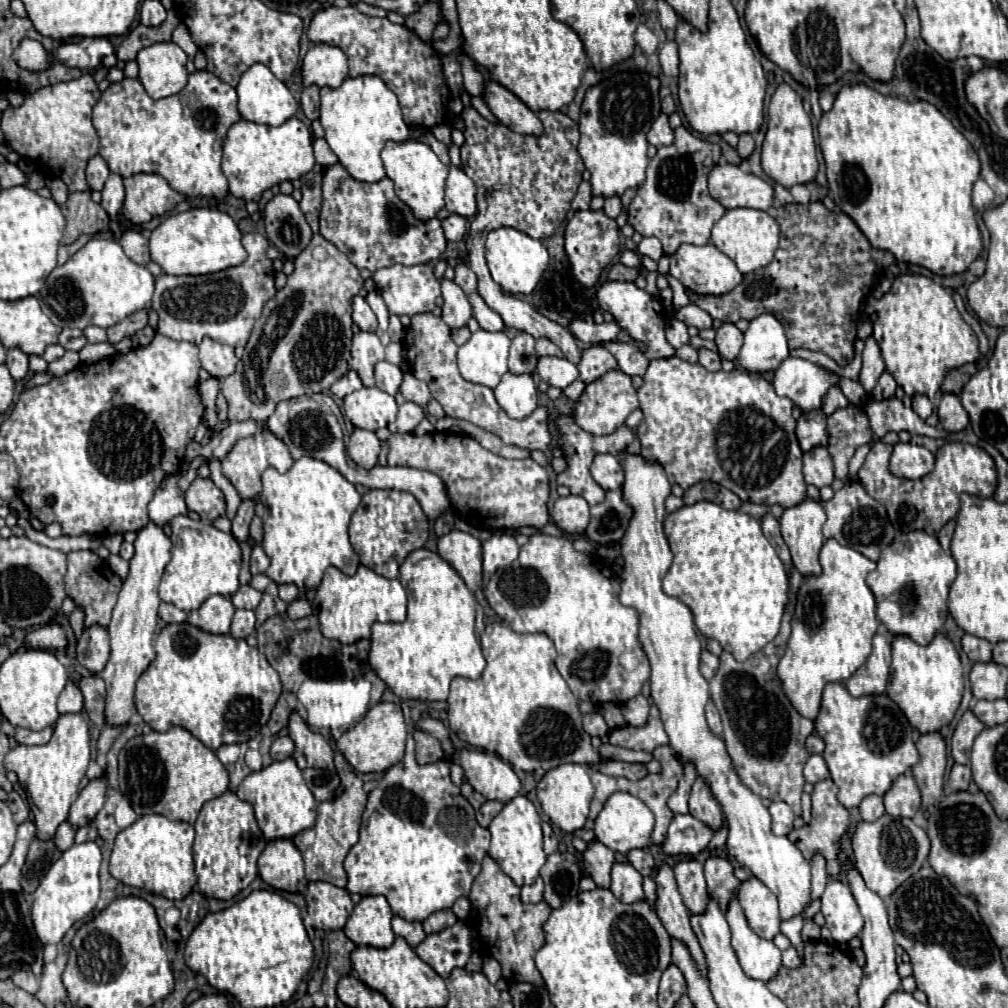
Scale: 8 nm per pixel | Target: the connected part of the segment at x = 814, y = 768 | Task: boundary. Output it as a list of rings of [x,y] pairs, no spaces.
[[[817,754],[815,756],[809,756],[809,760],[805,764],[805,770],[803,770],[803,776],[811,784],[817,784],[821,780],[827,780],[829,778],[829,768],[827,768],[823,756],[817,756]]]

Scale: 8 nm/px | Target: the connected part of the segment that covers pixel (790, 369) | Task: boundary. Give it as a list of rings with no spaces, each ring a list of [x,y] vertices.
[[[787,358],[775,370],[777,396],[789,398],[801,412],[823,408],[823,398],[833,386],[839,386],[841,376],[821,364],[803,358]]]

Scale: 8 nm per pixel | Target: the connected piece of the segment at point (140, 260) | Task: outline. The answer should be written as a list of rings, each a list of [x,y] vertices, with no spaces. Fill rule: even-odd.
[[[125,230],[123,236],[119,238],[121,248],[125,250],[125,254],[135,262],[135,264],[149,264],[149,248],[147,248],[147,240],[137,232],[137,230]]]

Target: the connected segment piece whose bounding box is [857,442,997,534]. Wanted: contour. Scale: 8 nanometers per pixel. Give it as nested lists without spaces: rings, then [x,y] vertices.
[[[877,442],[867,454],[857,476],[865,492],[887,508],[887,516],[891,524],[901,532],[923,530],[929,534],[937,534],[949,520],[957,516],[961,492],[975,494],[981,498],[991,498],[997,488],[995,462],[991,460],[987,452],[983,452],[977,446],[957,444],[957,442],[945,444],[943,450],[935,454],[937,462],[935,462],[933,472],[913,482],[907,482],[905,478],[897,478],[889,472],[889,459],[892,451],[891,444]]]

